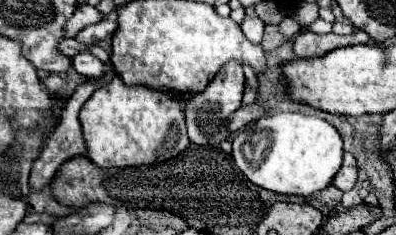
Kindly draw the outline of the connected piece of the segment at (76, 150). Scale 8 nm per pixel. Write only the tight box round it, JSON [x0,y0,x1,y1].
[29,67,111,191]

